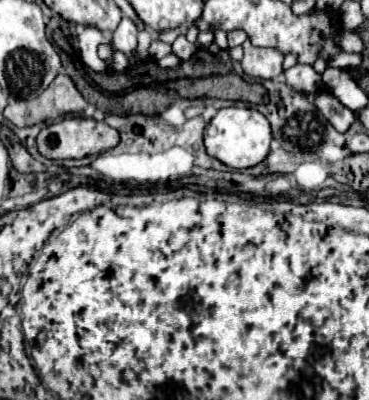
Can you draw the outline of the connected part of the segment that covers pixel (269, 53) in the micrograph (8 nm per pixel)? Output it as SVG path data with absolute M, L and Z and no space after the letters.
M244 41L244 57L240 61L242 69L250 77L260 77L260 79L278 79L282 77L282 59L280 51L270 49L270 47L252 47L250 41Z

